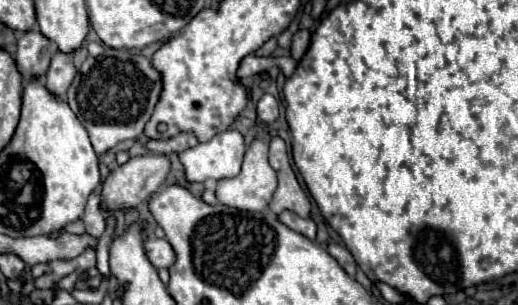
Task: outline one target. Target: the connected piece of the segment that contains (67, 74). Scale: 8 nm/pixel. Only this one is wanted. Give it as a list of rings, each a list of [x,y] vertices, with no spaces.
[[[55,50],[51,66],[45,76],[45,86],[49,86],[49,90],[53,90],[53,94],[57,94],[57,98],[61,98],[61,102],[65,102],[65,94],[75,76],[71,58],[73,58],[73,54],[61,54],[59,50]]]

